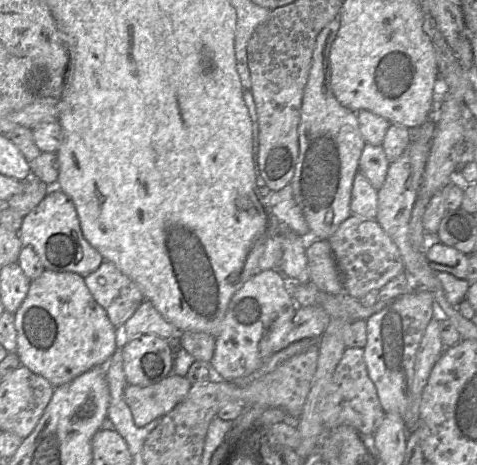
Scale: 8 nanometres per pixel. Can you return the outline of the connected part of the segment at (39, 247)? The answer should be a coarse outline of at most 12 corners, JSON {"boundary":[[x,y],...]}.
{"boundary":[[57,187],[19,238],[47,270],[84,278],[105,261]]}

